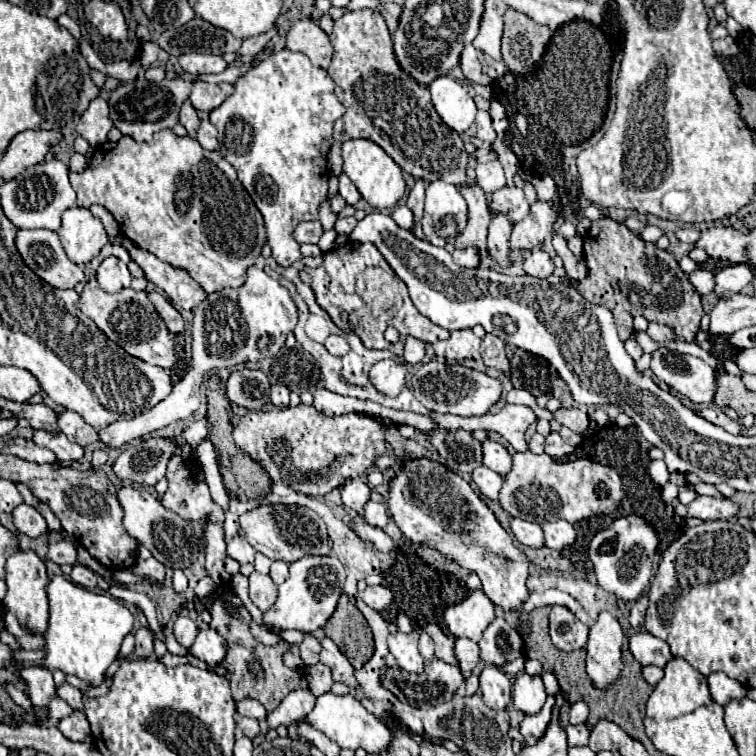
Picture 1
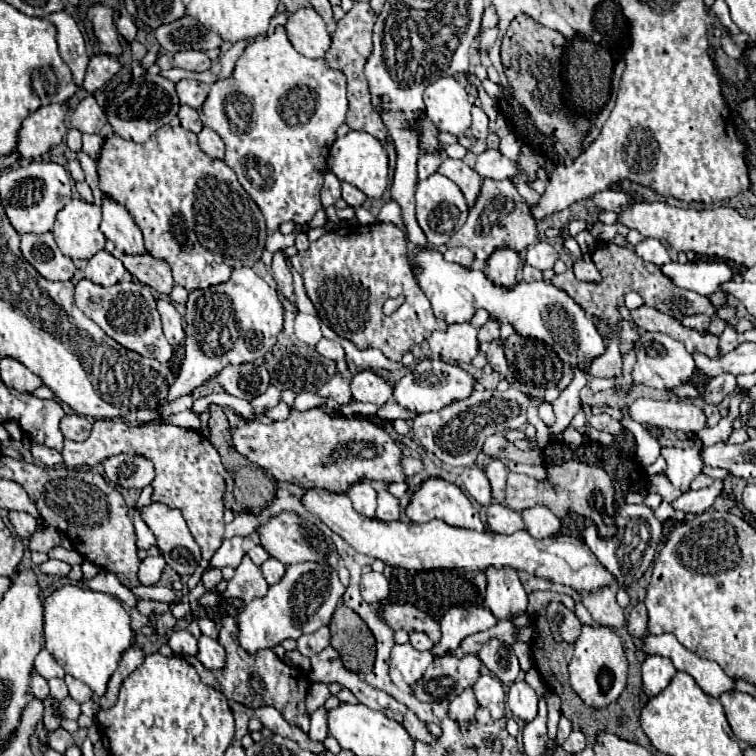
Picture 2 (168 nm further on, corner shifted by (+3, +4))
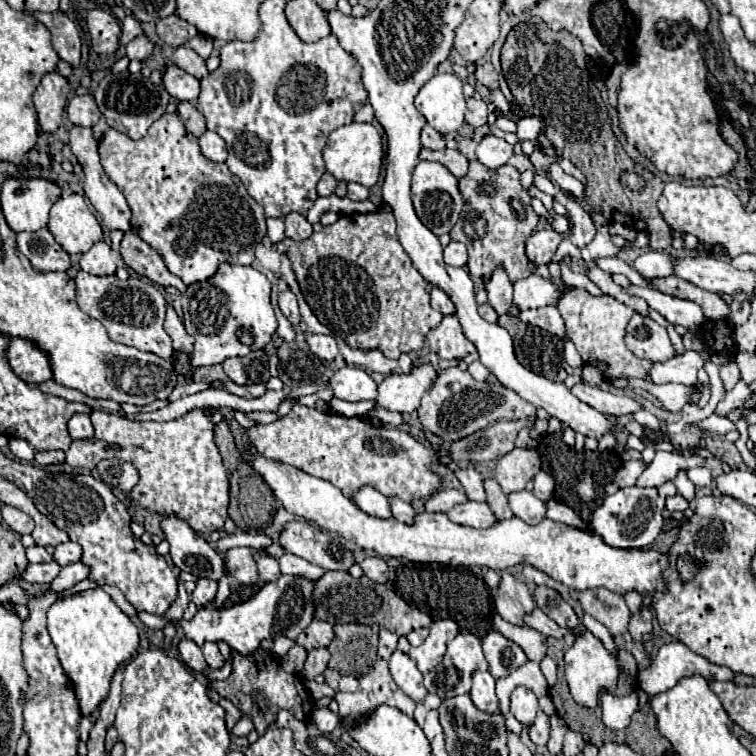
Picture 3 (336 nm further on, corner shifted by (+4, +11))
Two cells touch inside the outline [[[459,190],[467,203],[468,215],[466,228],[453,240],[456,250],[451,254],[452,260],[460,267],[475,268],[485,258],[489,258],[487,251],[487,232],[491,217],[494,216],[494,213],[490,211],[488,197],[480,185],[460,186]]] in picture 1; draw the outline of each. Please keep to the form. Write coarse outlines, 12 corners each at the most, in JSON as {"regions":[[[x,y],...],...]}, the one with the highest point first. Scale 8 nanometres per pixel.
{"regions":[[[480,185],[460,186],[467,203],[466,228],[455,249],[474,247],[489,258],[489,200]],[[474,247],[456,249],[451,254],[456,265],[475,268],[481,263]]]}

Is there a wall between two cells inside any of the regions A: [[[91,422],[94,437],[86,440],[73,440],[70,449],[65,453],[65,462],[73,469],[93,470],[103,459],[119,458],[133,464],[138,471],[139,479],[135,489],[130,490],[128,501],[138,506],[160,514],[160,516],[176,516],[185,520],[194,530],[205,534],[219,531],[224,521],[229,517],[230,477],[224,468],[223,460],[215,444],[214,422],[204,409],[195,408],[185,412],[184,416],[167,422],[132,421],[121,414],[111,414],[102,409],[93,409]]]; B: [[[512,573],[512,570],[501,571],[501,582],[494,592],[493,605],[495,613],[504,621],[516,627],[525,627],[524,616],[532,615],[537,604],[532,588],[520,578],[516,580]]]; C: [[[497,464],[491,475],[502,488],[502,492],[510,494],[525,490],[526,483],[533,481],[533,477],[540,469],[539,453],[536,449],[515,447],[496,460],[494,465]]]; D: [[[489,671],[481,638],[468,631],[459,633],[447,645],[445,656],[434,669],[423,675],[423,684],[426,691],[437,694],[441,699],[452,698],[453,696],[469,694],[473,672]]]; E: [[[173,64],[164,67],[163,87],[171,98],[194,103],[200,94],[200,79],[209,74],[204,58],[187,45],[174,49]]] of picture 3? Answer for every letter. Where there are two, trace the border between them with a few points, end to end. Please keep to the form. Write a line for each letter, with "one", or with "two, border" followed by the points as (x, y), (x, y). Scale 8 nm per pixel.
A: one
B: one
C: one
D: one
E: two, border (173, 64), (190, 73), (198, 80)

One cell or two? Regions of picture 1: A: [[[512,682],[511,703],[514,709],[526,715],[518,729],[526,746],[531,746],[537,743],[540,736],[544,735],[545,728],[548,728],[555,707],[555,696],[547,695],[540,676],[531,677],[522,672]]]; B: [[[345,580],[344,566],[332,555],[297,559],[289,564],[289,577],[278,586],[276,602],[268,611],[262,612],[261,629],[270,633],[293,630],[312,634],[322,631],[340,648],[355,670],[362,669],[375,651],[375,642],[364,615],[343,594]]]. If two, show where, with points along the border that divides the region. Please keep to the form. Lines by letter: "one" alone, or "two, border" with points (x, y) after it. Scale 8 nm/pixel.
A: two, border (547, 695), (539, 711), (526, 716)
B: two, border (342, 593), (333, 612), (322, 630)

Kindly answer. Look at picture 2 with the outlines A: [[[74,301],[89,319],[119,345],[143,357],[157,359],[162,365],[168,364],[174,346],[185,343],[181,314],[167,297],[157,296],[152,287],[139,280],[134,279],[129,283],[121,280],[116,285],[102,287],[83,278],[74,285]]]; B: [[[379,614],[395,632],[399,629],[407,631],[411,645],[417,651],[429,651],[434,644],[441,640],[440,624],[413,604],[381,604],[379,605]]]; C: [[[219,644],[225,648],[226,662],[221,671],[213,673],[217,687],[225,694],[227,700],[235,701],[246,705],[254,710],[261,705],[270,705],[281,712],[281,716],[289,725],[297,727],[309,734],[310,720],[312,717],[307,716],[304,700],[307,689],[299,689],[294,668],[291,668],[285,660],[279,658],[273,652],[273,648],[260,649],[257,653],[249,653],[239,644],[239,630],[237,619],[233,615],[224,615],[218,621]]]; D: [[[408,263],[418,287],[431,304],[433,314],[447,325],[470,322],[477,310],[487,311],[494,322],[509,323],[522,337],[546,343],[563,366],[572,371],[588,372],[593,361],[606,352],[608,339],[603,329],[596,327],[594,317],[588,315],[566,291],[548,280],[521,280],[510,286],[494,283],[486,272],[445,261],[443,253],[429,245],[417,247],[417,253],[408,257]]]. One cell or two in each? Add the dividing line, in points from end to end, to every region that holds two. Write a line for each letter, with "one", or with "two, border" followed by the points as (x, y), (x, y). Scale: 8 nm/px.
A: two, border (157, 296), (155, 304), (159, 313), (161, 330), (166, 340), (173, 346)
B: two, border (409, 633), (412, 630), (422, 631), (433, 644)
C: one
D: one

